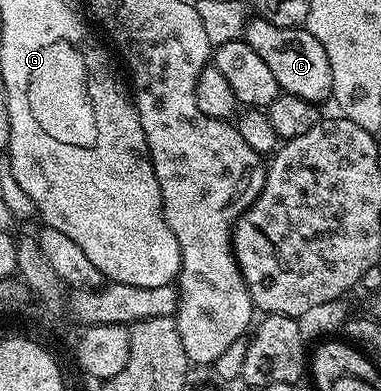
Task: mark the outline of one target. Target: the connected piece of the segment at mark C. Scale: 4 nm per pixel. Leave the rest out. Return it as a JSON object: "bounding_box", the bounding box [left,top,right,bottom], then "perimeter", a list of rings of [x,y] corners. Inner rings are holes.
{"bounding_box":[243,18,334,105],"perimeter":[[[253,18],[245,26],[243,39],[247,46],[251,46],[251,50],[255,50],[255,54],[259,54],[259,58],[263,58],[263,63],[271,69],[278,89],[284,95],[316,105],[320,105],[321,100],[328,96],[330,99],[334,91],[331,62],[327,62],[327,50],[323,50],[319,38],[315,38],[315,34],[311,34],[308,28],[275,26],[266,20]]]}

